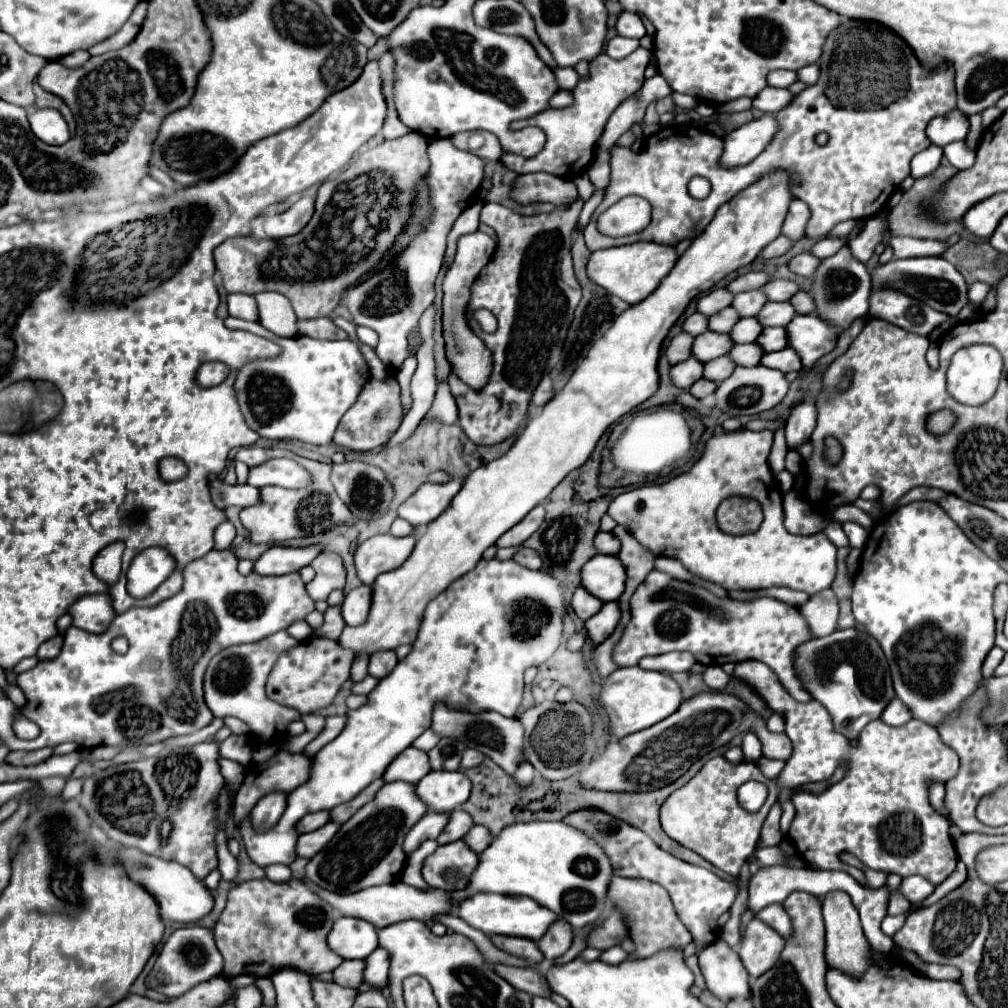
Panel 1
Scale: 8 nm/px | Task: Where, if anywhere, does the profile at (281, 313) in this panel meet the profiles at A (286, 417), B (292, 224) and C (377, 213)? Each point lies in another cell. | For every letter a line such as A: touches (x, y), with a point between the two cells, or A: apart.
A: touches (274, 332)
B: apart
C: touches (283, 296)

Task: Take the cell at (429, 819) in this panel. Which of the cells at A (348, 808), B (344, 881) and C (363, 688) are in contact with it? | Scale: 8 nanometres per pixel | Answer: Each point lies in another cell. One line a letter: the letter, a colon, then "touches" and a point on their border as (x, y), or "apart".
A: apart
B: touches (408, 832)
C: apart

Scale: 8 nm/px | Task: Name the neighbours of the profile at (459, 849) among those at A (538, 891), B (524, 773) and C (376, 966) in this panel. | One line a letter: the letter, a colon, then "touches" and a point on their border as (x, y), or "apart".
A: touches (471, 875)
B: apart
C: apart

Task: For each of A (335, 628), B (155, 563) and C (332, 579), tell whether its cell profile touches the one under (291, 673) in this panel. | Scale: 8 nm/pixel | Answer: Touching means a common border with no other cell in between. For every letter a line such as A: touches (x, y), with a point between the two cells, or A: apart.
A: touches (325, 638)
B: apart
C: apart

